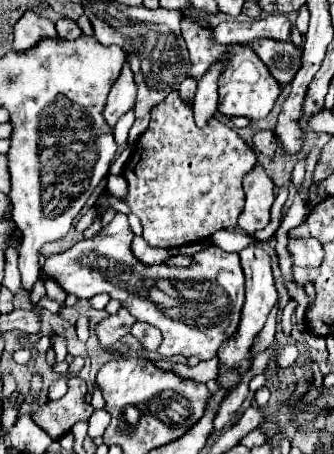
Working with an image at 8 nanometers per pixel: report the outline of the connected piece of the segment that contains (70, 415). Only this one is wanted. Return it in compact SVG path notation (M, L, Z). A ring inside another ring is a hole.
M68 379L68 393L58 401L48 401L36 415L34 421L40 427L48 427L50 437L60 437L74 423L88 421L92 415L92 405L84 401L88 387L84 379Z

